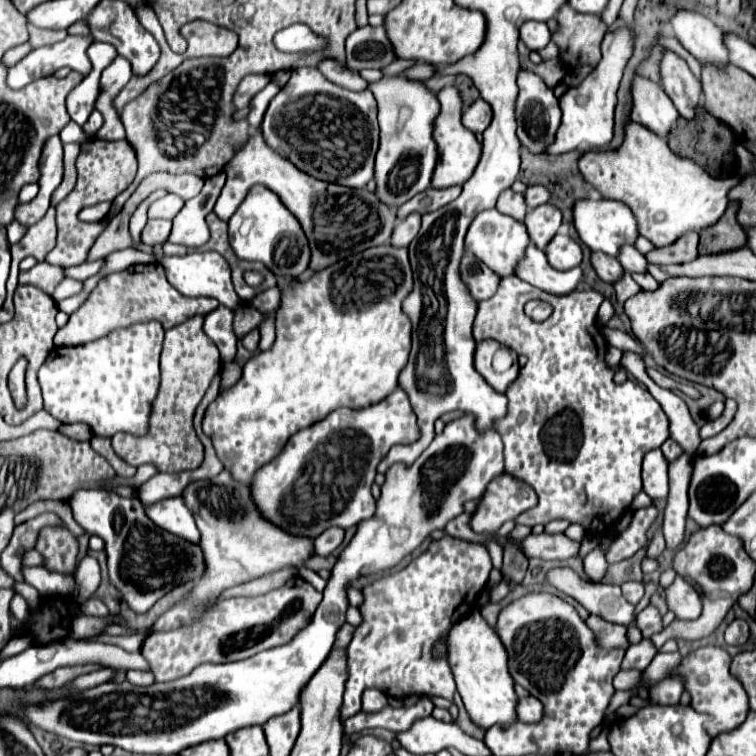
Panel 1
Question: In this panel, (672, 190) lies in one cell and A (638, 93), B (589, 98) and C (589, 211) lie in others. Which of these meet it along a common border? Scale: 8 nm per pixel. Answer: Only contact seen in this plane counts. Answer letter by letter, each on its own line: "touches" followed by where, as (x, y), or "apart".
A: touches (649, 129)
B: touches (596, 149)
C: touches (628, 209)

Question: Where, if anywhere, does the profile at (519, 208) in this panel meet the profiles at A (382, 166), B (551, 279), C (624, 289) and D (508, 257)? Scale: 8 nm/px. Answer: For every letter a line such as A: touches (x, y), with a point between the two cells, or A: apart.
A: apart
B: apart
C: apart
D: touches (509, 215)

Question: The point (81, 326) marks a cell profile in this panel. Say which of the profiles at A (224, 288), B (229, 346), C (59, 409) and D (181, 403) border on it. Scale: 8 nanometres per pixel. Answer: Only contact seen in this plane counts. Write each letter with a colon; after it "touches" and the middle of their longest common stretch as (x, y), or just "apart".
A: touches (183, 293)
B: touches (212, 310)
C: touches (113, 330)
D: touches (184, 320)

